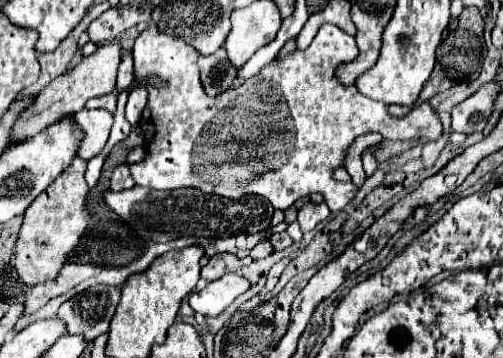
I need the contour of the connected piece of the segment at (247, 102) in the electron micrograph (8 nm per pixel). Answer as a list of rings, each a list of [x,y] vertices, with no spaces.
[[[149,24],[149,26],[137,36],[135,46],[133,46],[135,78],[141,80],[141,78],[145,78],[145,76],[149,76],[149,74],[157,74],[157,76],[165,78],[167,84],[165,84],[163,90],[147,90],[147,92],[149,92],[149,102],[147,102],[147,106],[145,106],[145,110],[143,110],[143,116],[141,116],[141,122],[139,122],[143,134],[145,134],[147,158],[145,158],[141,164],[131,166],[131,176],[133,176],[135,184],[139,184],[139,186],[151,186],[151,188],[155,188],[155,190],[175,190],[175,188],[181,188],[181,186],[185,186],[185,188],[187,188],[187,186],[195,186],[195,188],[203,188],[203,190],[207,190],[207,192],[215,192],[215,194],[219,194],[219,196],[223,196],[223,198],[241,198],[241,196],[245,196],[245,194],[259,194],[259,196],[265,196],[265,198],[267,198],[275,208],[279,208],[279,210],[287,210],[287,208],[293,206],[299,198],[309,196],[309,194],[313,194],[313,192],[319,192],[319,194],[323,196],[323,200],[327,202],[327,206],[329,206],[331,212],[343,210],[343,208],[355,198],[355,194],[357,194],[359,188],[357,188],[355,184],[347,184],[347,182],[335,180],[335,178],[333,178],[333,170],[337,170],[339,166],[343,166],[343,160],[345,160],[345,156],[347,156],[347,150],[349,150],[349,146],[353,144],[353,140],[355,140],[357,136],[369,134],[369,132],[379,132],[383,138],[389,138],[389,140],[421,140],[421,142],[433,142],[433,140],[439,140],[441,134],[443,134],[443,124],[441,124],[439,116],[435,114],[435,110],[433,110],[433,106],[431,106],[429,102],[423,102],[421,106],[415,106],[411,114],[405,114],[405,116],[401,116],[401,118],[395,118],[395,116],[391,116],[391,114],[387,112],[387,104],[385,104],[385,102],[377,102],[377,100],[371,100],[371,98],[363,96],[359,90],[355,90],[355,88],[357,88],[355,84],[343,86],[343,84],[339,82],[339,78],[335,76],[335,70],[337,70],[339,64],[353,62],[353,60],[357,58],[357,54],[359,54],[359,48],[357,48],[353,36],[345,34],[341,28],[337,28],[337,26],[333,26],[333,24],[323,24],[309,48],[305,48],[305,50],[295,50],[295,52],[287,54],[285,58],[279,58],[279,60],[275,58],[275,60],[271,60],[257,76],[249,78],[249,80],[243,82],[239,88],[229,88],[229,90],[225,90],[223,94],[219,94],[219,96],[215,96],[215,98],[209,98],[209,96],[205,94],[203,86],[201,86],[201,80],[199,80],[197,50],[195,50],[193,46],[177,40],[177,38],[171,38],[171,36],[167,36],[167,34],[161,34],[155,24]]]

